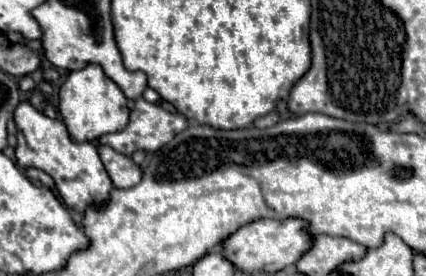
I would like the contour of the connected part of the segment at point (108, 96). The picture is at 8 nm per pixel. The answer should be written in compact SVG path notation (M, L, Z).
M88 65L86 69L72 71L66 77L58 93L58 113L62 115L70 139L78 143L98 141L102 135L122 131L128 125L126 97L118 85L114 85L114 81L102 73L98 65Z

